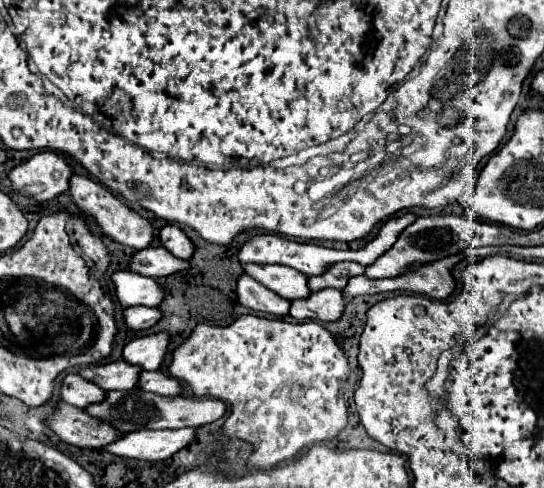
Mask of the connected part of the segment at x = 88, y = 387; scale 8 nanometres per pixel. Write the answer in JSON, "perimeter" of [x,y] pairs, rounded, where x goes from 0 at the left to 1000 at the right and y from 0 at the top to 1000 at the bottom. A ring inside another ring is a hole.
{"perimeter":[[[129,764],[121,768],[114,789],[114,818],[129,830],[154,838],[165,826],[188,826],[188,818],[195,818],[195,801],[184,797],[176,785],[147,777],[143,764]]]}

